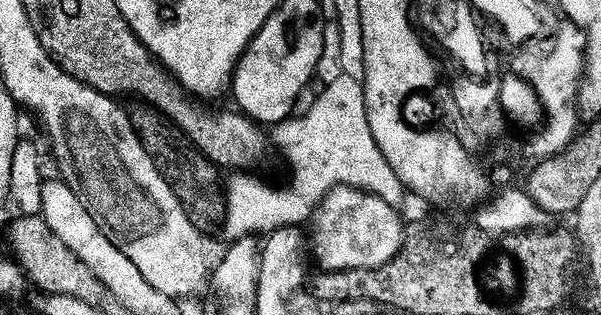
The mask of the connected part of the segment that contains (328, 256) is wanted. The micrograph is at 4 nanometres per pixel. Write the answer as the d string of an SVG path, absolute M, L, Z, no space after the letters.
M334 186L313 211L310 252L322 270L379 267L389 262L403 244L406 226L397 207L382 197L353 186Z

